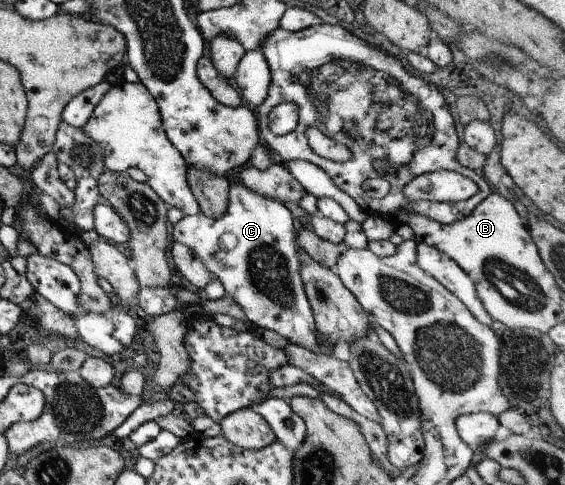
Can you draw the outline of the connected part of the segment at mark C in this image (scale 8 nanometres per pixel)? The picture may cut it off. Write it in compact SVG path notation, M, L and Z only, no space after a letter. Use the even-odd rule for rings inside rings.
M229 185L227 207L220 218L198 213L183 215L172 225L174 241L185 244L204 263L204 266L219 280L226 295L242 309L247 322L261 329L274 331L292 345L317 355L332 355L334 345L324 339L319 341L313 312L307 301L299 275L296 232L292 227L290 212L278 201L254 194L242 185Z

